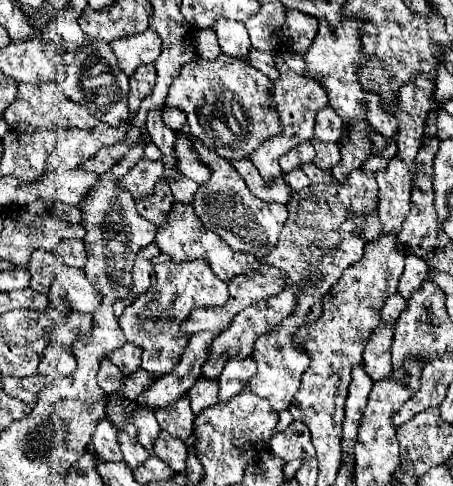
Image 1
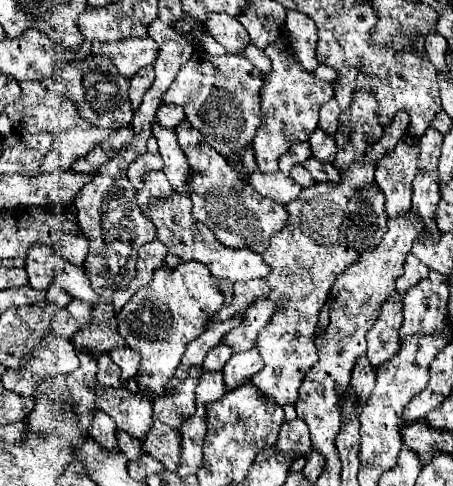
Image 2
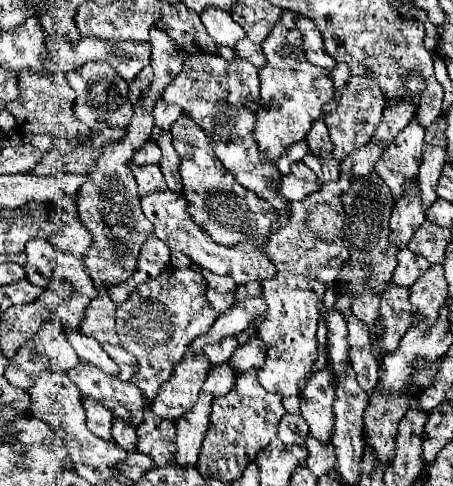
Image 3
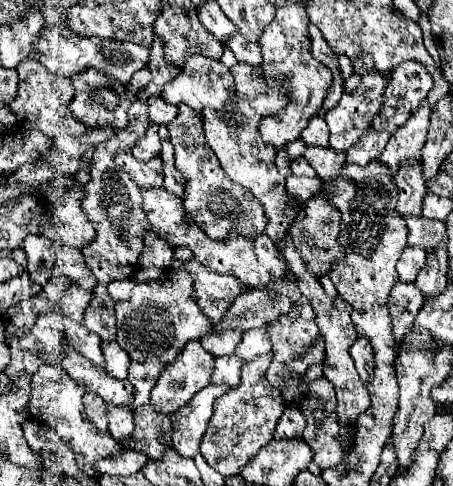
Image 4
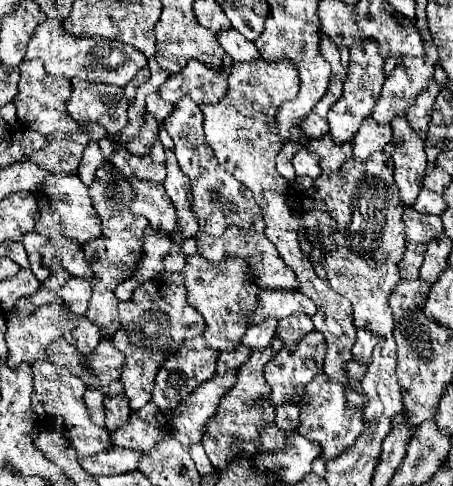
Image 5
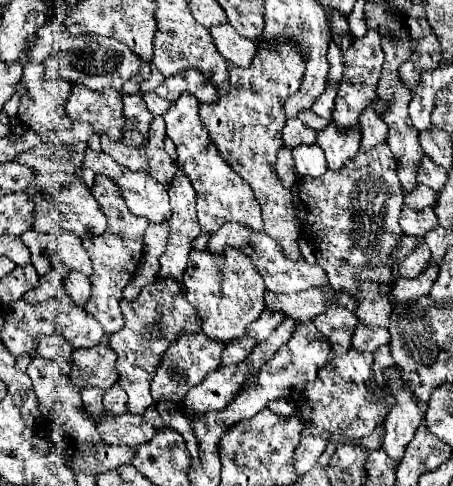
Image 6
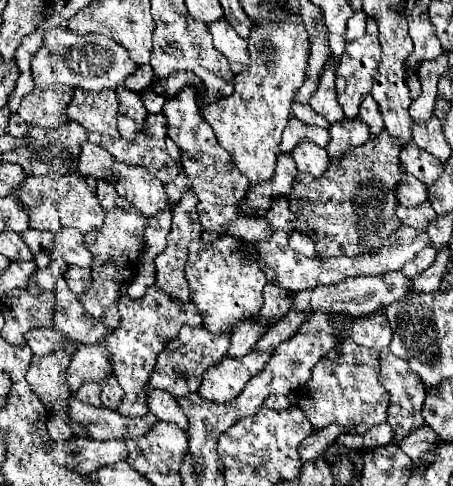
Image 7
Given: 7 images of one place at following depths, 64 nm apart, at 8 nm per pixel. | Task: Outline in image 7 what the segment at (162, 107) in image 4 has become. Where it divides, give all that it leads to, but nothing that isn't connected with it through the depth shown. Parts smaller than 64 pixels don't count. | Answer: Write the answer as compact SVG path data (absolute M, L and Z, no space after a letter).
M144 88L142 92L140 92L140 98L142 98L142 102L144 102L144 106L146 106L146 110L150 112L150 114L158 114L158 112L162 112L162 106L164 106L164 98L160 96L160 94L156 94L152 88Z

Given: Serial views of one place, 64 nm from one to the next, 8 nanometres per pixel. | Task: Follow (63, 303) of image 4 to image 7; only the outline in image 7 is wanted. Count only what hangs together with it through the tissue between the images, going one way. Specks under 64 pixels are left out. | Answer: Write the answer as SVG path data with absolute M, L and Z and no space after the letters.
M68 266L66 280L68 280L68 286L74 294L82 294L90 286L92 270L90 268L80 268L80 266Z

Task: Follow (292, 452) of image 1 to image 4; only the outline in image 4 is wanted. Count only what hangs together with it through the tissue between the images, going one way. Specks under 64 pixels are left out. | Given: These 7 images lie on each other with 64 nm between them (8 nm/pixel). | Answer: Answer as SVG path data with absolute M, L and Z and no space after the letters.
M286 406L286 410L282 412L278 424L276 424L276 434L280 434L282 438L290 438L290 436L298 436L304 430L304 416L296 406Z

